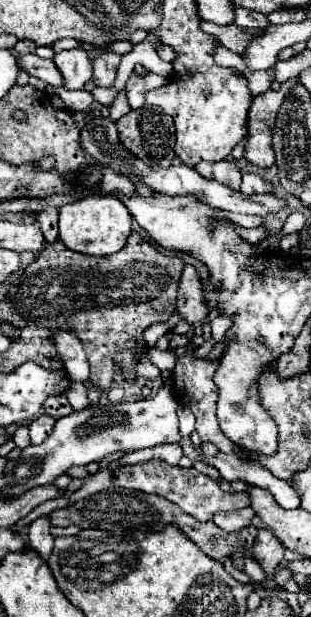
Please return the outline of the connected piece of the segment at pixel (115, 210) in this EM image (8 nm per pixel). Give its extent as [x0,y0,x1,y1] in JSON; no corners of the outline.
[60,196,132,256]

